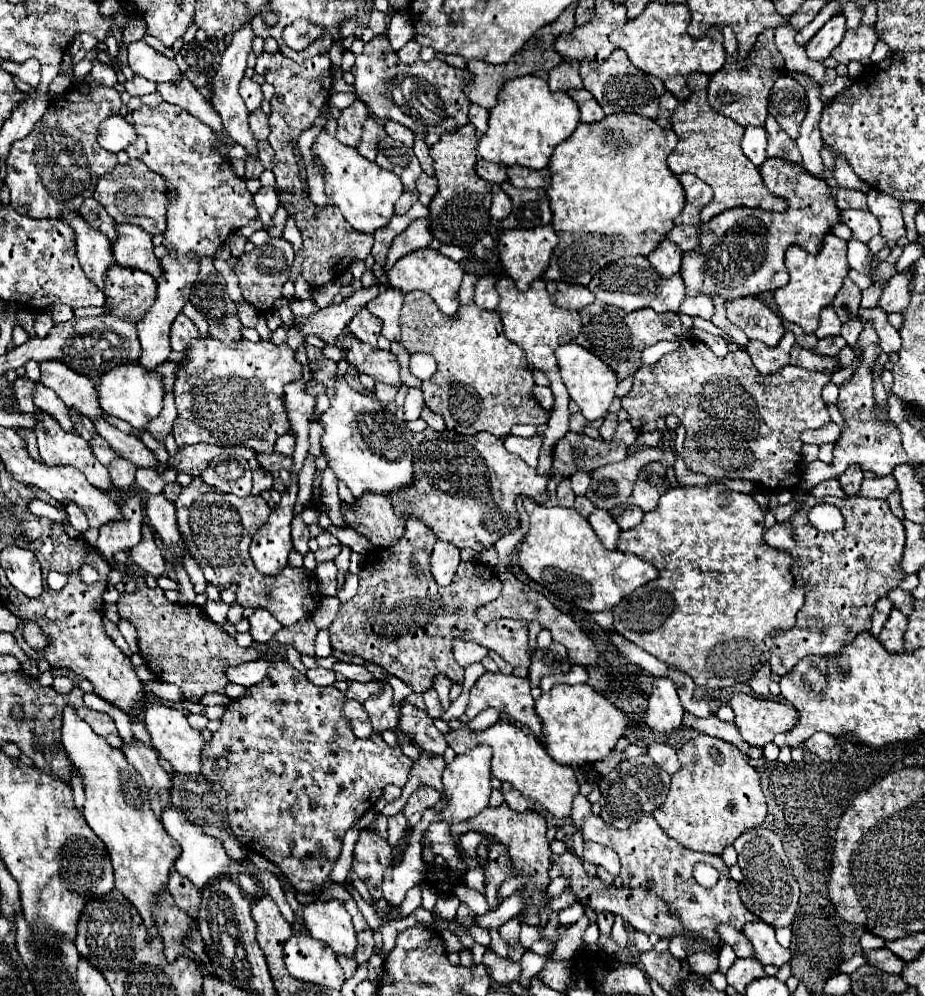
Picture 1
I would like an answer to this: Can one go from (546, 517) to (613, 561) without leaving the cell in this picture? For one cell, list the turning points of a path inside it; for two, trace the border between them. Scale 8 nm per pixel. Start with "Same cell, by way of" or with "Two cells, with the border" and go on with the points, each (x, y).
Same cell, by way of (567, 556)

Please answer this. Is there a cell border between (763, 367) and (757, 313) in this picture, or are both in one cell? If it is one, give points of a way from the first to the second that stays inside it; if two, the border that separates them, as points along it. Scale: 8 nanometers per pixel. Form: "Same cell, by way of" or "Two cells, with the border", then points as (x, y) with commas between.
Two cells, with the border (750, 340), (757, 340), (759, 341), (761, 346), (774, 348), (775, 346), (777, 346), (779, 340), (783, 337), (783, 334), (786, 331)

